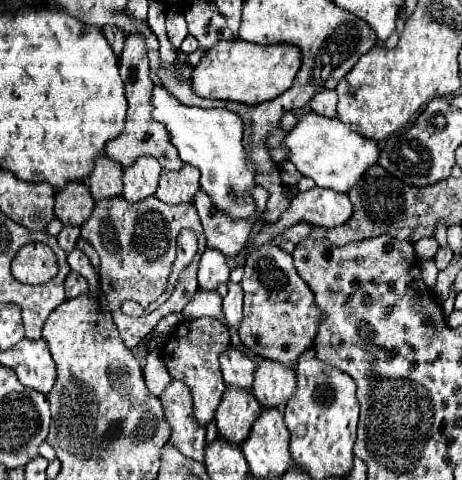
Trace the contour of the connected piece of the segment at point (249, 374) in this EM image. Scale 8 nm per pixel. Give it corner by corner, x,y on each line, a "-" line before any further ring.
228,347
220,355
220,365
222,365
222,375
228,387
238,387
246,391
252,389
256,363
248,359
242,351
238,351
236,347

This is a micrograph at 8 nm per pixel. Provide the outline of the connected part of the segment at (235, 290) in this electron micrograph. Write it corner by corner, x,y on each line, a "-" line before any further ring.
228,283
228,295
222,299
222,315
230,329
238,331
242,323
242,289
238,283

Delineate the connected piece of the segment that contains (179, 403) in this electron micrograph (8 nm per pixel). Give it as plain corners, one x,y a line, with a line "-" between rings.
172,381
168,389
160,395
160,401
164,405
164,413
172,429
170,443
182,455
202,463
206,447
206,429
198,425
192,415
190,389
182,381

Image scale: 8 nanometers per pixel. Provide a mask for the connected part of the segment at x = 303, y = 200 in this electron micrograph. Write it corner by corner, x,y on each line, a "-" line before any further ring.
314,187
310,191
304,191
304,193
298,193
294,199
292,199
292,205
286,213
282,213
280,221
274,223
274,225
268,225
264,227
254,243
250,245
250,249
258,247
262,241
268,241
274,237
274,233
282,231
282,229
288,229
292,227
294,223
298,221
306,221
306,223
312,223
312,225
322,225
326,229
332,229
332,227
340,227
344,225
352,215
352,203
348,199
346,193
336,193
332,189
320,189
320,187

